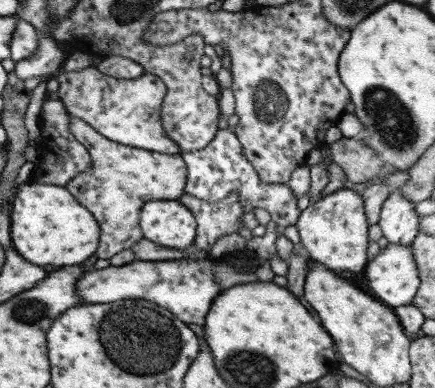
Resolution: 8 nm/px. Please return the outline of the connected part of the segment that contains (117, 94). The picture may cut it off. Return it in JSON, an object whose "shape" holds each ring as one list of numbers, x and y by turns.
{"shape":[[90,66,81,71,60,71,55,76,60,83,58,96,69,115,83,119,104,137,122,145,161,154,181,153,178,144,167,136,162,127,161,105,167,88,157,75,145,71,134,79,118,79]]}

